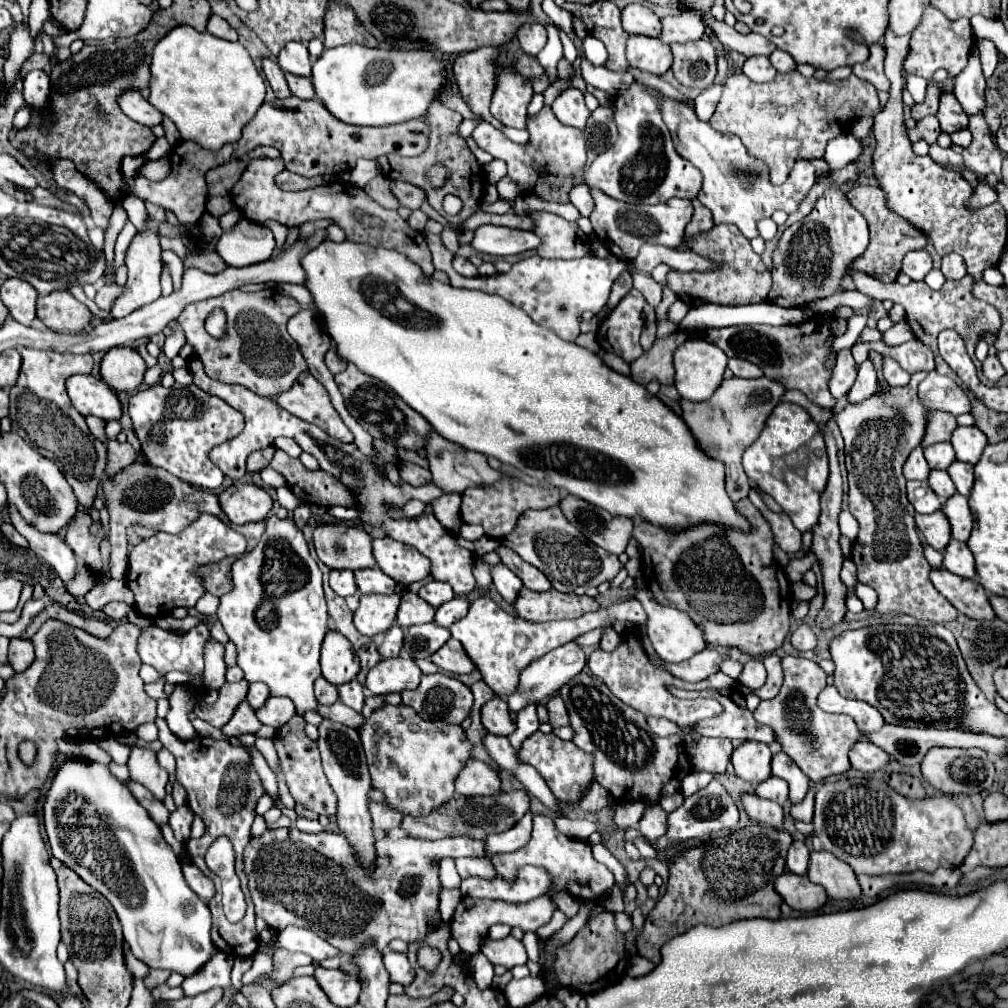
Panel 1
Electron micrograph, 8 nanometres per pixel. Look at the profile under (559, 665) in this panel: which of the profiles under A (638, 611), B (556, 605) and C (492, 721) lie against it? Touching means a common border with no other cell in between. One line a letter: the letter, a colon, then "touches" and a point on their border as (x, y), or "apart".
A: touches (533, 661)
B: apart
C: touches (509, 706)

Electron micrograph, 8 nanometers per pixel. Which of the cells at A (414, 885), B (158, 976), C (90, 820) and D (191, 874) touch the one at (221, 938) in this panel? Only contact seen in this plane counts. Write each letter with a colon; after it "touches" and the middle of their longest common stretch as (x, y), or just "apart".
A: touches (254, 908)
B: apart
C: touches (215, 945)
D: touches (214, 893)

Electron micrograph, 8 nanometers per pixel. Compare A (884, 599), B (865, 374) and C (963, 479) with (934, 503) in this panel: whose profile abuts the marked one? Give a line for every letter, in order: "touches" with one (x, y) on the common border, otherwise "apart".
A: touches (908, 498)
B: apart
C: apart

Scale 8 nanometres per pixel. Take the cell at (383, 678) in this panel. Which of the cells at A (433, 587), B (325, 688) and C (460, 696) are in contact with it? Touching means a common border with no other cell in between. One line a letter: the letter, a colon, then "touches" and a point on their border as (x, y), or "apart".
A: apart
B: apart
C: touches (415, 687)

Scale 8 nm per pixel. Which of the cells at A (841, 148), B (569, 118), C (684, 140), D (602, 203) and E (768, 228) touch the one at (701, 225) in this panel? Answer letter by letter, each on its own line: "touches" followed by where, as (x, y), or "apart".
A: apart
B: apart
C: touches (707, 208)
D: touches (687, 223)
E: apart

